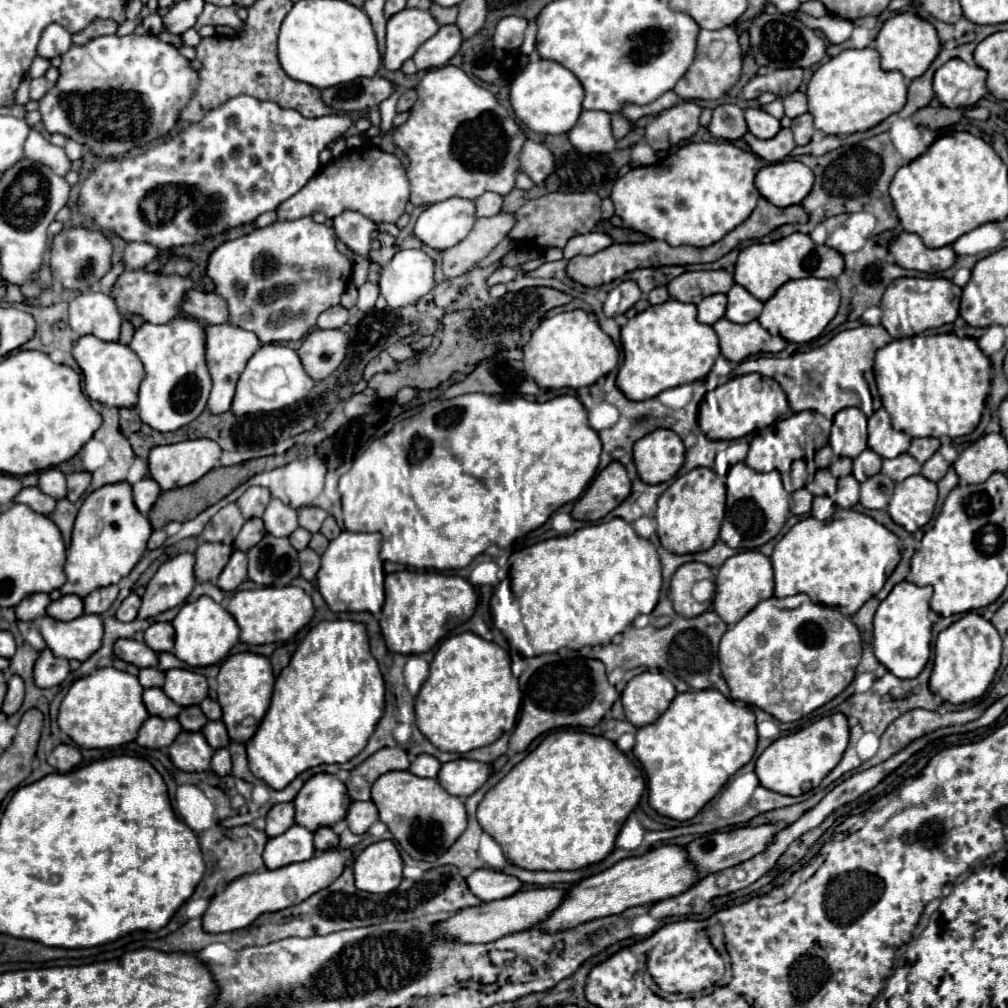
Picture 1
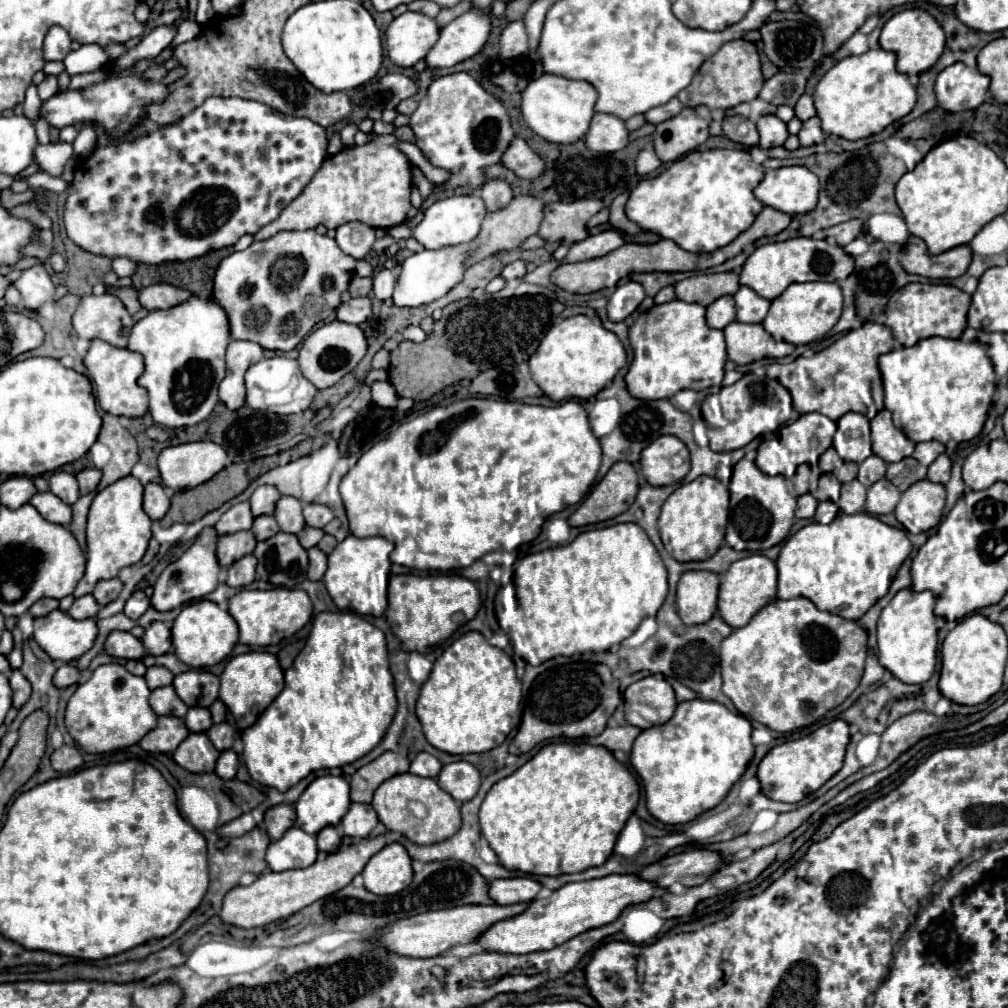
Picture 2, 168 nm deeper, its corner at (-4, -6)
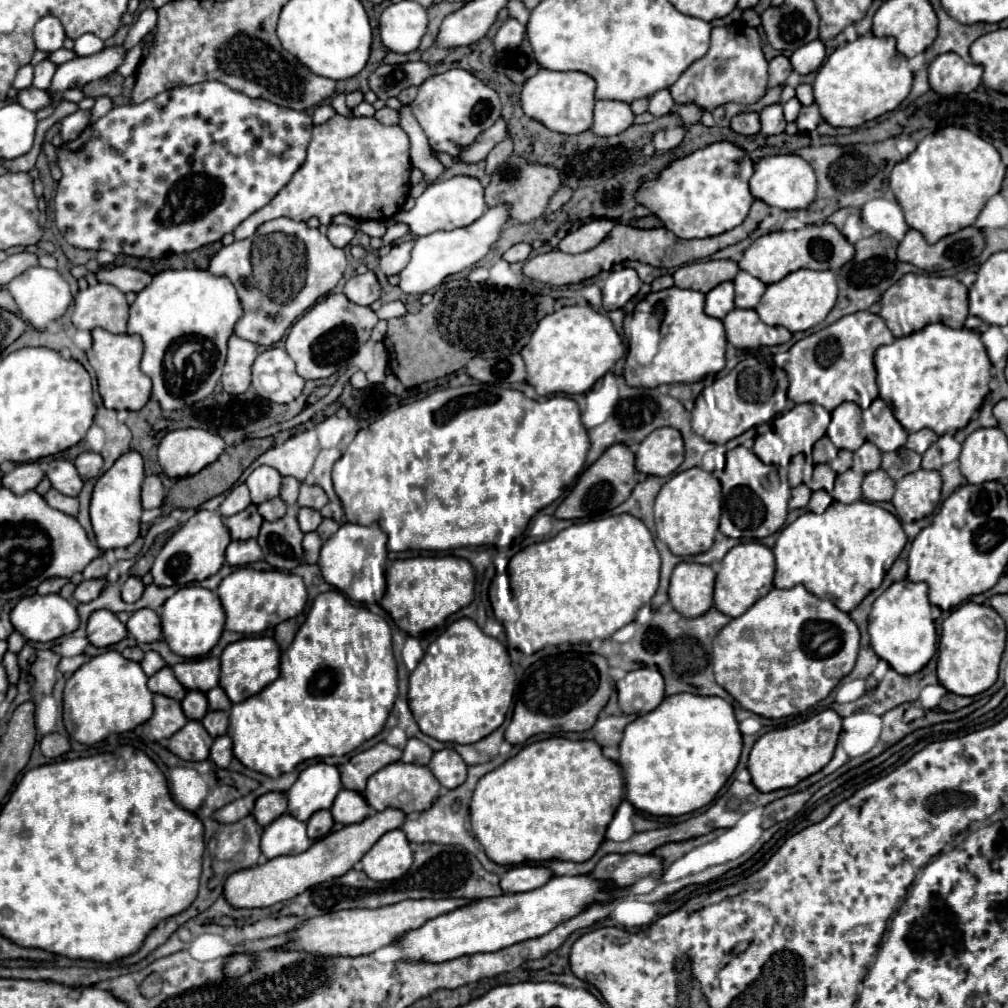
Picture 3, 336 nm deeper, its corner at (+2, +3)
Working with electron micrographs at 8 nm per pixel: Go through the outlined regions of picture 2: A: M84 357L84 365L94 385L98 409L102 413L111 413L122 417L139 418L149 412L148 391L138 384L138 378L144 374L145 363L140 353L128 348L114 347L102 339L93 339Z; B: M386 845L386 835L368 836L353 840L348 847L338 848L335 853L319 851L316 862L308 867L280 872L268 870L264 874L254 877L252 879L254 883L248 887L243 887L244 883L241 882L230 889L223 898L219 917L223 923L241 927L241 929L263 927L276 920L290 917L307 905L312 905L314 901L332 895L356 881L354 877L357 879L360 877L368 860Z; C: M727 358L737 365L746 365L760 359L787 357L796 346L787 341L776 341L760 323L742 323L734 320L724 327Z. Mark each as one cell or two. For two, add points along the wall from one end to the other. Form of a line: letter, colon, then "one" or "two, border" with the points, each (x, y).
A: one
B: one
C: one

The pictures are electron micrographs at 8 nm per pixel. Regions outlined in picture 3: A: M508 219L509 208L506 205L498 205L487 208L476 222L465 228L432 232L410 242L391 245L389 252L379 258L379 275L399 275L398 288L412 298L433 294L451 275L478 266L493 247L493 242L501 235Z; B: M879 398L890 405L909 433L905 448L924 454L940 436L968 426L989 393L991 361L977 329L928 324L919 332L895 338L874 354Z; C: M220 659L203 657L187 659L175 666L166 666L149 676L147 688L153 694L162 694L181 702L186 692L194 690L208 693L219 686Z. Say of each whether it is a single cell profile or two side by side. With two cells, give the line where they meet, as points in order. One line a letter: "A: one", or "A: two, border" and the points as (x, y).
A: two, border (414, 240), (409, 253), (409, 259), (399, 274)
B: two, border (909, 433), (927, 428), (938, 437)
C: two, border (171, 667), (173, 675), (187, 690)

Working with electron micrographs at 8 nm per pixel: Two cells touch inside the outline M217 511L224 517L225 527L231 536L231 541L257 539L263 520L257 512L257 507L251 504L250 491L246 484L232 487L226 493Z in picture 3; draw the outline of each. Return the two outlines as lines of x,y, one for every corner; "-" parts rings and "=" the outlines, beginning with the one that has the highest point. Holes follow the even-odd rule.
246,484
235,485
235,487
232,487
226,494
226,499
223,500
222,504
220,504
220,507
217,509
220,516
228,518
250,507
250,491
=
250,504
249,508
225,518
224,524
231,536
231,541
257,539
263,520
257,512
257,507

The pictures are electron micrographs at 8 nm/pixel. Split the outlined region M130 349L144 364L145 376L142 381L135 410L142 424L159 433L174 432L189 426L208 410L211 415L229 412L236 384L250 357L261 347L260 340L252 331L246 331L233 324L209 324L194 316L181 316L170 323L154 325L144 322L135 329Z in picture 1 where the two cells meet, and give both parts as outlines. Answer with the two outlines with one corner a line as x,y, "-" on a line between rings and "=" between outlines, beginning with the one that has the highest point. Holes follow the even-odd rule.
181,316
170,323
154,325
144,322
141,327
135,329
130,349
138,355
140,362
144,364
145,376
142,381
135,410
142,424
146,424
159,433
174,432
189,426
199,418
207,408
207,402
212,387
205,358
205,322
194,316
=
205,323
204,335
206,365
212,383
206,409
211,415
220,415
229,412
241,371
244,371
248,360
258,351
261,343
255,333
233,324

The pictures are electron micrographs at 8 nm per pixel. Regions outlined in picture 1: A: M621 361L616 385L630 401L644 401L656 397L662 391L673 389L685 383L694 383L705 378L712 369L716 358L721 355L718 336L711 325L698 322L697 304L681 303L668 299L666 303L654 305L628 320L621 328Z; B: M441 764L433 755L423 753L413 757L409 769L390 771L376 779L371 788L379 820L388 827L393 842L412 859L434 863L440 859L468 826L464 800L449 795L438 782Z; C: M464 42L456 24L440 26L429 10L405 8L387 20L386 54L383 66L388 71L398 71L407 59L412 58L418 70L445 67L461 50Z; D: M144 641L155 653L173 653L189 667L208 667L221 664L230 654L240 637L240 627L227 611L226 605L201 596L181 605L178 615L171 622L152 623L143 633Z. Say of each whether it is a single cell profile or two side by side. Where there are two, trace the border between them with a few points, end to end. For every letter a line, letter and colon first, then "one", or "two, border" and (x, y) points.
A: one
B: two, border (406, 770), (418, 776), (437, 778)
C: two, border (440, 26), (413, 53), (412, 57)
D: two, border (171, 622), (170, 624), (174, 629), (173, 652)

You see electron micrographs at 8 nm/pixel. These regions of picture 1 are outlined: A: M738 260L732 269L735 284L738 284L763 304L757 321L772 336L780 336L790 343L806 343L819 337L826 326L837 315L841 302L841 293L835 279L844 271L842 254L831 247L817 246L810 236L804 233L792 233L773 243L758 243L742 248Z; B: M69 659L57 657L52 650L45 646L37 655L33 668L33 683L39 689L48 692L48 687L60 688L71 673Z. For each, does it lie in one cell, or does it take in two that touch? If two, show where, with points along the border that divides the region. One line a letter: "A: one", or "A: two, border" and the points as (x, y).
A: two, border (834, 280), (818, 276), (787, 280), (762, 303)
B: one

